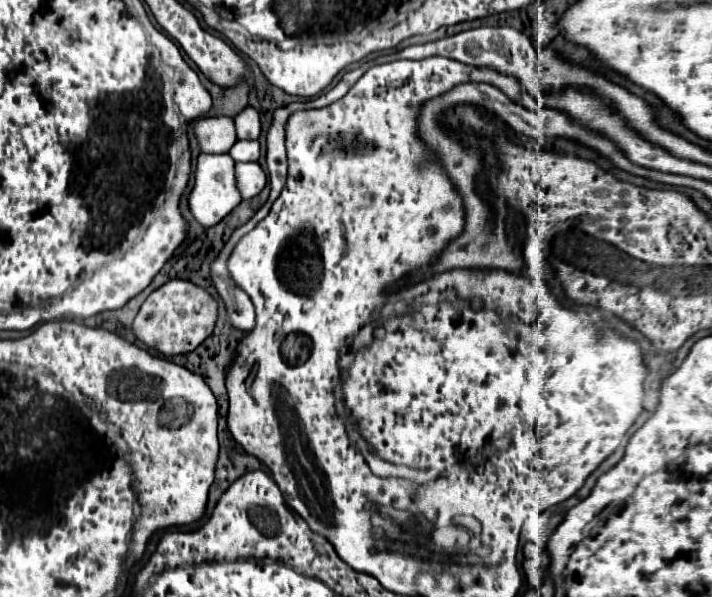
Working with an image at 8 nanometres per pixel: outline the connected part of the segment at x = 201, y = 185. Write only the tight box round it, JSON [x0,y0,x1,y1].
[188,153,242,227]

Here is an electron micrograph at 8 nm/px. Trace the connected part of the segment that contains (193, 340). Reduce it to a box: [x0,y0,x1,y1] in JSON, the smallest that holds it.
[132,279,216,357]

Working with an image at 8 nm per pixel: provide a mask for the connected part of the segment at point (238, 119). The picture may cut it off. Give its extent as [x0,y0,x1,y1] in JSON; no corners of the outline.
[234,107,260,139]

